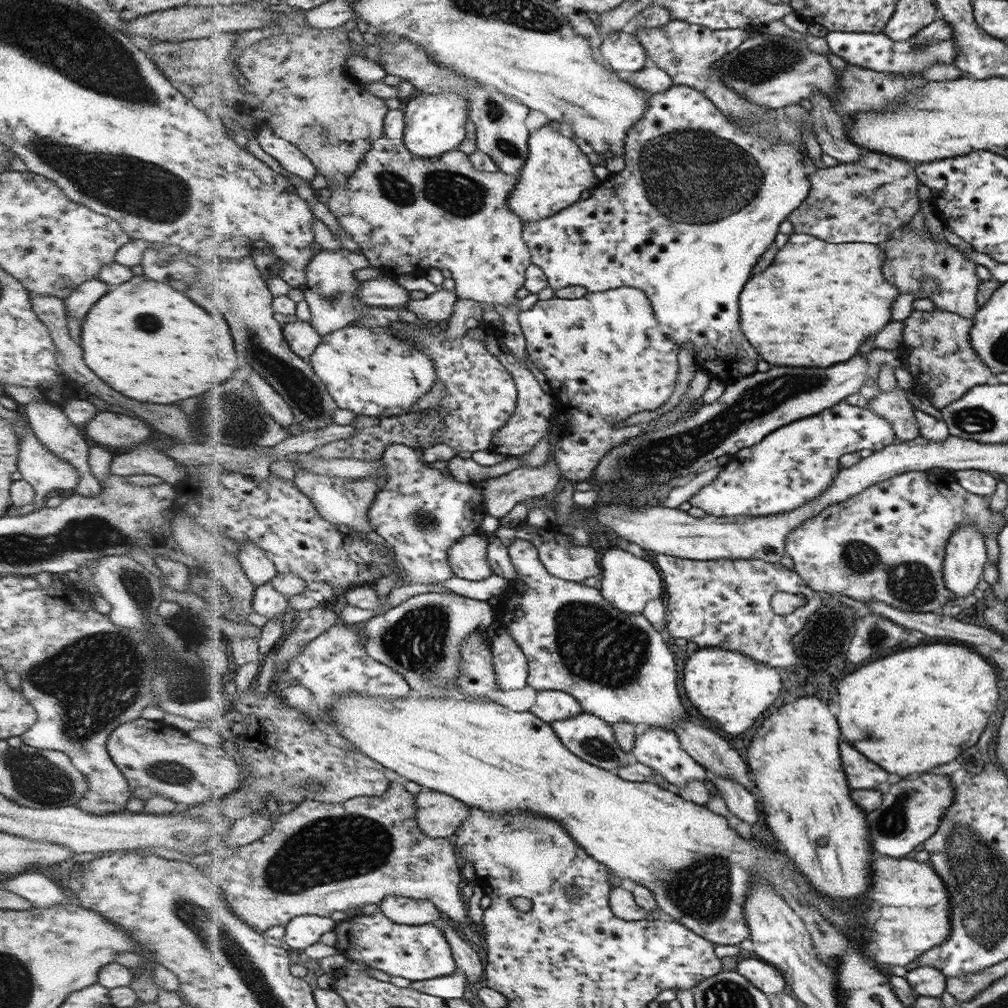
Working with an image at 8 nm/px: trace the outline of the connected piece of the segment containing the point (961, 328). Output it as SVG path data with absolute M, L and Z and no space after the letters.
M935 308L932 312L913 310L911 315L903 321L903 341L900 344L899 360L913 376L914 390L920 396L925 396L934 408L942 410L951 402L958 401L976 386L988 383L988 377L994 372L974 350L971 345L971 329L973 319L966 318L958 313Z

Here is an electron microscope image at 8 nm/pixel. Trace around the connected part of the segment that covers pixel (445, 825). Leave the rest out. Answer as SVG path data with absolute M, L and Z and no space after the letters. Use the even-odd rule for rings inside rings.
M423 788L417 795L418 820L427 835L446 838L457 834L459 826L469 815L469 806L455 796Z

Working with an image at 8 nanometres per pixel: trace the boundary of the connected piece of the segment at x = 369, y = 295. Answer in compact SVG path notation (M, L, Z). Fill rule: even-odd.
M391 278L371 279L364 281L359 288L362 302L372 307L398 307L406 308L412 300L410 290Z

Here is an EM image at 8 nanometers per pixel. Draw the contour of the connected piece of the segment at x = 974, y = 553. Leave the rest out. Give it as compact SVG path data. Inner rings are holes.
M972 523L960 525L948 542L944 559L946 588L954 594L954 599L974 594L988 560L979 528Z

